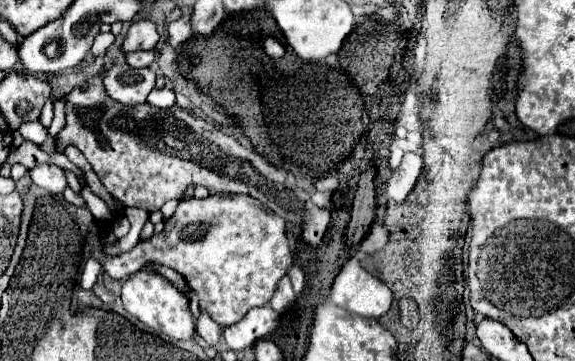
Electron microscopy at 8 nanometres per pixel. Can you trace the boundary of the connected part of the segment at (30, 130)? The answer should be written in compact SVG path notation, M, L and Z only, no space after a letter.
M39 121L19 125L19 127L17 127L17 133L19 133L23 139L29 139L29 141L33 141L33 143L43 143L45 137L47 137L47 129L41 127Z

